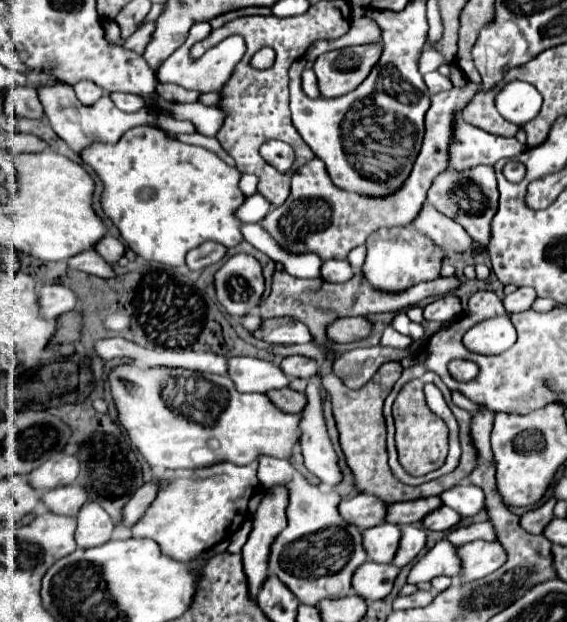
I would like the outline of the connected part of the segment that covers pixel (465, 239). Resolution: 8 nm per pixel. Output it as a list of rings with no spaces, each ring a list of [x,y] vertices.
[[[423,205],[421,213],[417,215],[417,219],[413,221],[415,229],[421,231],[425,237],[433,239],[435,245],[439,245],[441,249],[445,249],[447,253],[465,253],[465,251],[473,251],[473,253],[483,253],[485,247],[473,239],[469,239],[467,231],[459,225],[453,223],[449,217],[437,213],[431,205]]]

